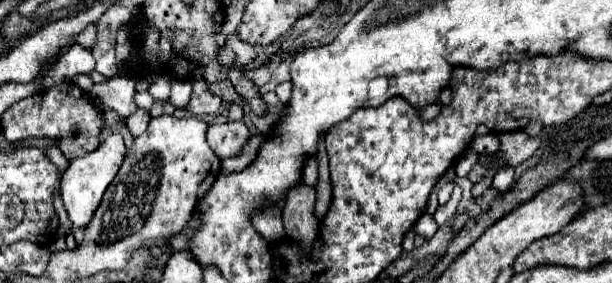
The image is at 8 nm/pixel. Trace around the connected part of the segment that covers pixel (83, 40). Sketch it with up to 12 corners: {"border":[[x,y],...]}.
{"border":[[96,24],[74,38],[74,44],[90,48],[96,42]]}

